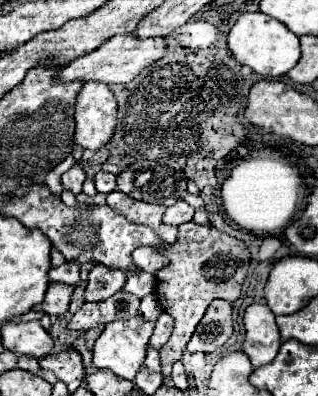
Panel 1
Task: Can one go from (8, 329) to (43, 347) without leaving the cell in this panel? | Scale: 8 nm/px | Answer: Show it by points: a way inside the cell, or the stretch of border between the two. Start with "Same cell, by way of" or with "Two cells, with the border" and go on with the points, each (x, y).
Same cell, by way of (18, 330)

